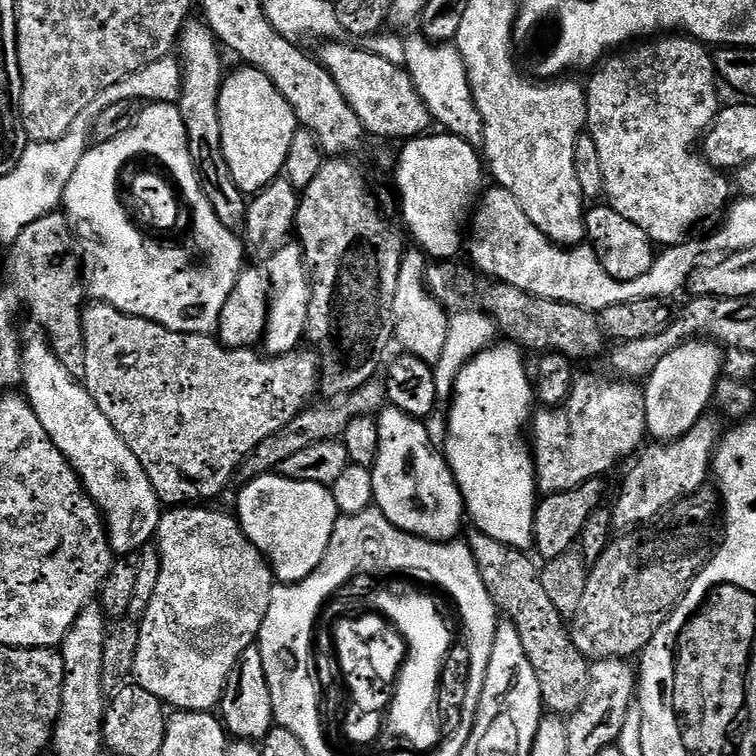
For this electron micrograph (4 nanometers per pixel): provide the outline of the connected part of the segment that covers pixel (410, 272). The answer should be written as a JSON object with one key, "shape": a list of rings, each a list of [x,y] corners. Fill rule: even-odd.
{"shape":[[[419,250],[405,251],[402,266],[398,270],[398,282],[392,299],[390,332],[396,335],[397,342],[404,347],[401,349],[407,355],[434,365],[438,362],[442,349],[445,347],[450,316],[444,305],[426,287],[429,267],[429,261],[423,252]]]}

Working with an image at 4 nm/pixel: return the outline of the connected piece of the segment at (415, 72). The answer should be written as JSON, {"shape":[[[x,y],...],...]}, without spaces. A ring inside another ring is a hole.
{"shape":[[[413,34],[404,44],[402,64],[408,69],[422,102],[426,102],[433,121],[437,125],[441,124],[445,133],[460,136],[467,144],[483,145],[482,118],[478,114],[478,106],[474,106],[474,94],[470,90],[466,62],[462,62],[455,43],[432,44],[426,37]]]}

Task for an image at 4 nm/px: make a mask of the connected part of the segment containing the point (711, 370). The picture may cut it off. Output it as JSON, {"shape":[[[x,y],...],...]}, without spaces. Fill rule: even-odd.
{"shape":[[[697,338],[686,344],[679,344],[658,366],[643,385],[646,406],[648,436],[656,442],[667,442],[682,438],[709,411],[714,400],[716,382],[721,379],[720,352],[715,343]]]}

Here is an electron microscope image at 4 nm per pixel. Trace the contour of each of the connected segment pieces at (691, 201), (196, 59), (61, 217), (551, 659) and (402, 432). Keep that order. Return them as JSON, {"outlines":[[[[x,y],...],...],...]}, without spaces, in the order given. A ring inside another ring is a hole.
{"outlines":[[[[668,34],[651,42],[633,43],[627,50],[609,55],[589,76],[592,77],[586,80],[586,132],[594,138],[594,146],[598,146],[607,207],[634,222],[638,230],[652,239],[653,245],[685,243],[699,224],[715,221],[734,196],[729,177],[727,180],[724,177],[727,175],[713,168],[698,151],[704,133],[712,127],[722,107],[716,93],[718,77],[713,53],[698,40],[683,34]]],[[[192,18],[185,23],[178,41],[180,61],[180,99],[178,107],[182,122],[186,126],[186,146],[190,150],[190,162],[194,162],[194,174],[198,174],[198,186],[206,194],[206,202],[218,214],[218,222],[234,233],[244,227],[248,200],[245,193],[230,178],[230,166],[222,154],[220,141],[220,119],[218,118],[218,98],[220,85],[224,82],[226,67],[220,61],[221,45],[216,36],[208,29],[207,24]]],[[[55,210],[30,222],[10,248],[12,288],[28,307],[29,314],[45,328],[43,331],[52,352],[69,370],[79,369],[84,359],[80,314],[86,288],[82,283],[82,256],[76,253],[76,246],[78,240],[64,212]]],[[[479,530],[472,532],[466,538],[466,543],[478,566],[479,576],[497,611],[518,632],[523,653],[538,678],[539,693],[542,694],[545,709],[555,715],[572,715],[586,696],[591,665],[574,646],[565,619],[547,597],[539,567],[527,557],[527,553],[510,548]]],[[[385,406],[378,413],[378,458],[372,465],[372,495],[375,507],[398,530],[423,540],[452,542],[460,532],[460,519],[465,519],[464,500],[452,476],[448,461],[432,445],[423,419],[402,410]]]]}

